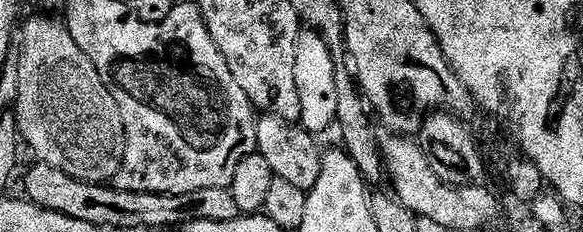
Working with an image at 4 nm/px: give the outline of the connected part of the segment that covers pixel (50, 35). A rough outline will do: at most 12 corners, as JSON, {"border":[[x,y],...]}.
{"border":[[53,16],[20,29],[18,131],[72,179],[118,176],[124,115]]}

